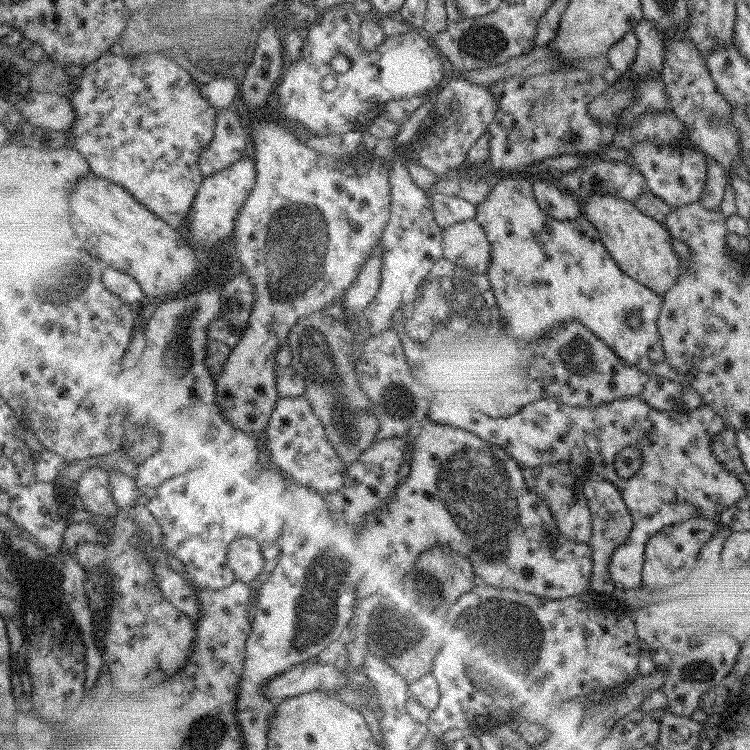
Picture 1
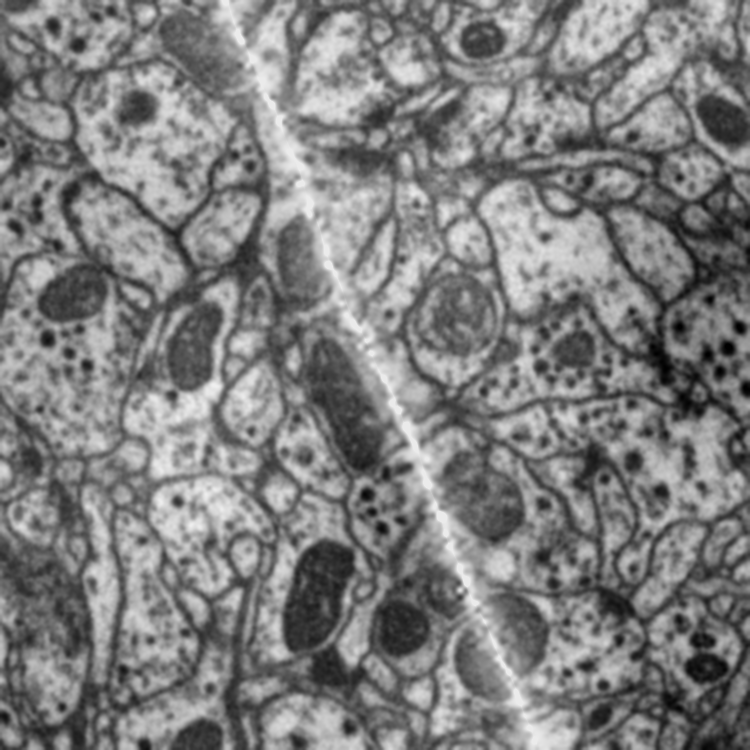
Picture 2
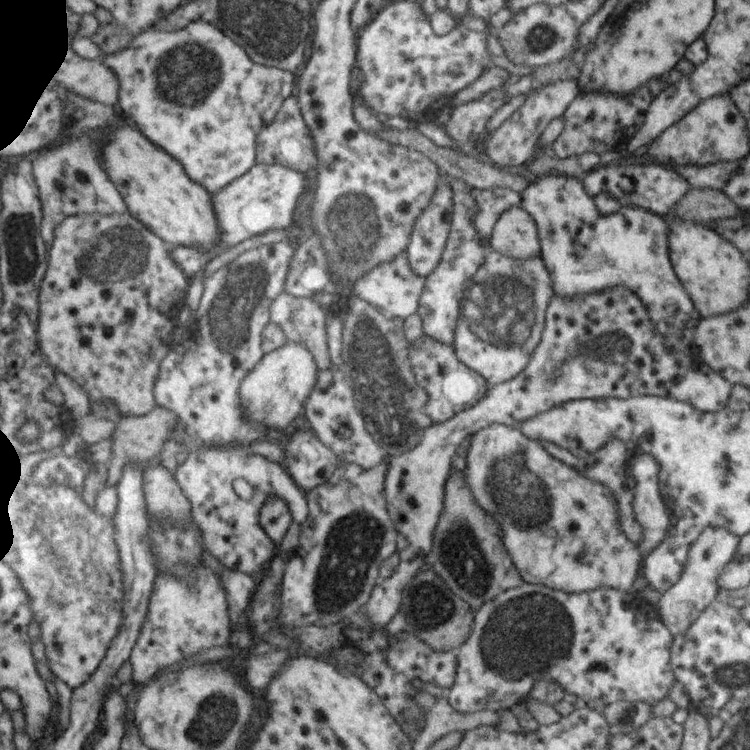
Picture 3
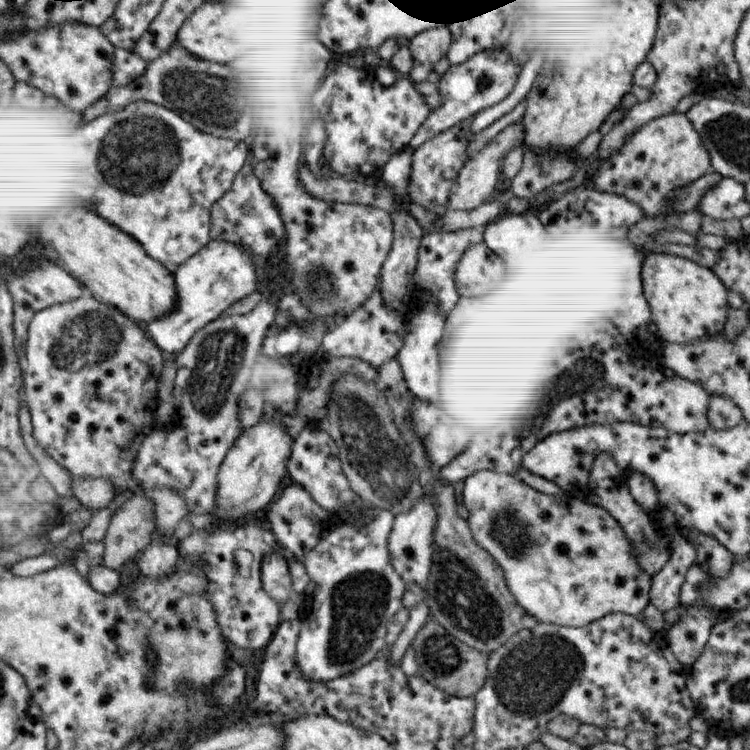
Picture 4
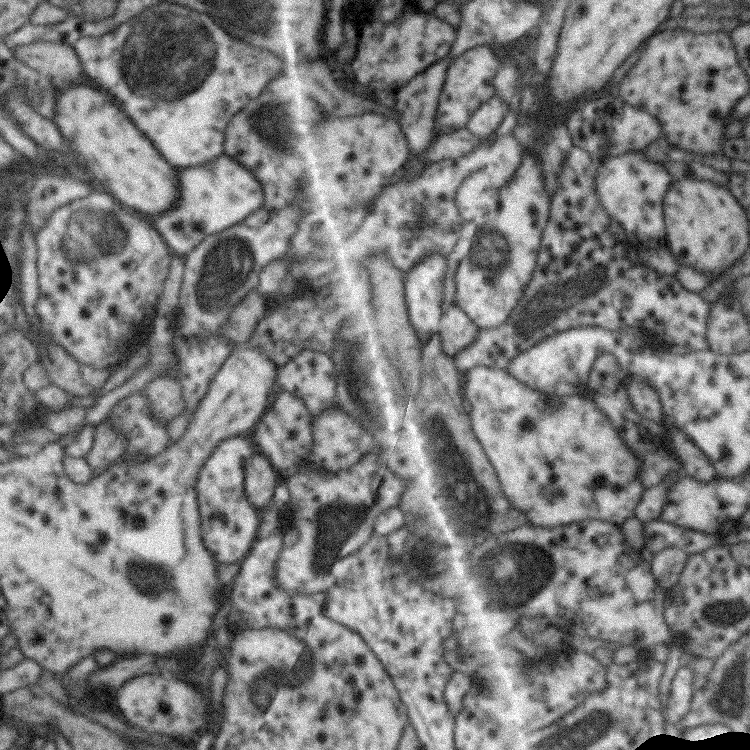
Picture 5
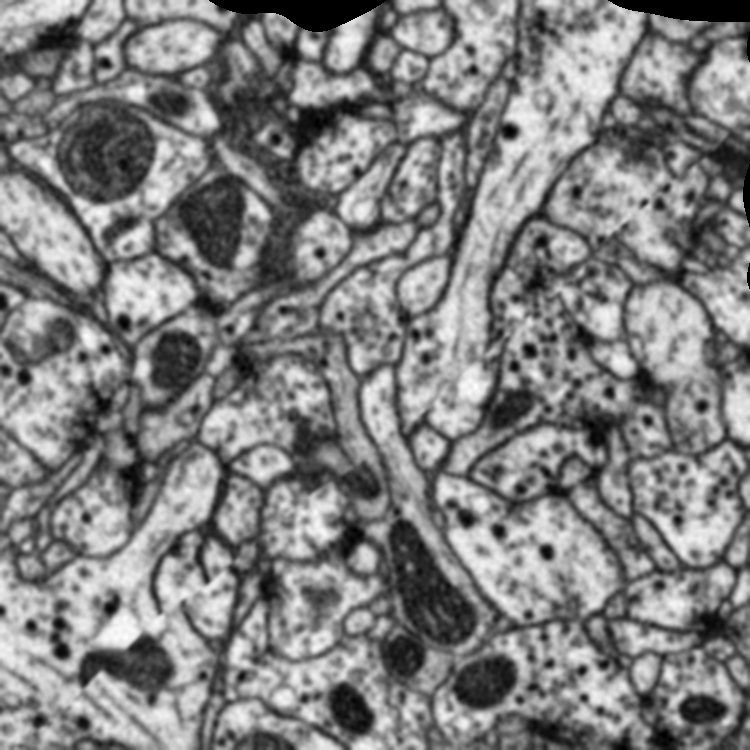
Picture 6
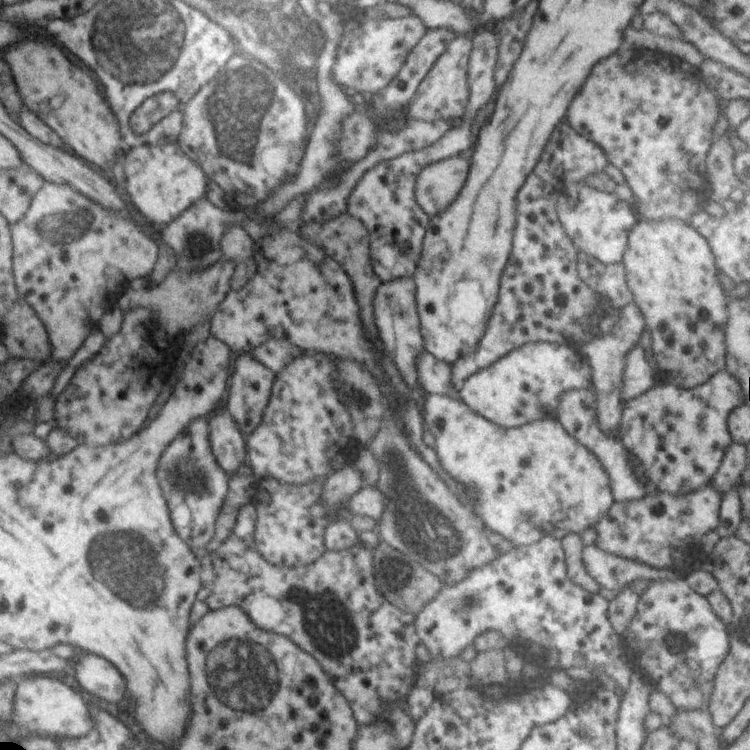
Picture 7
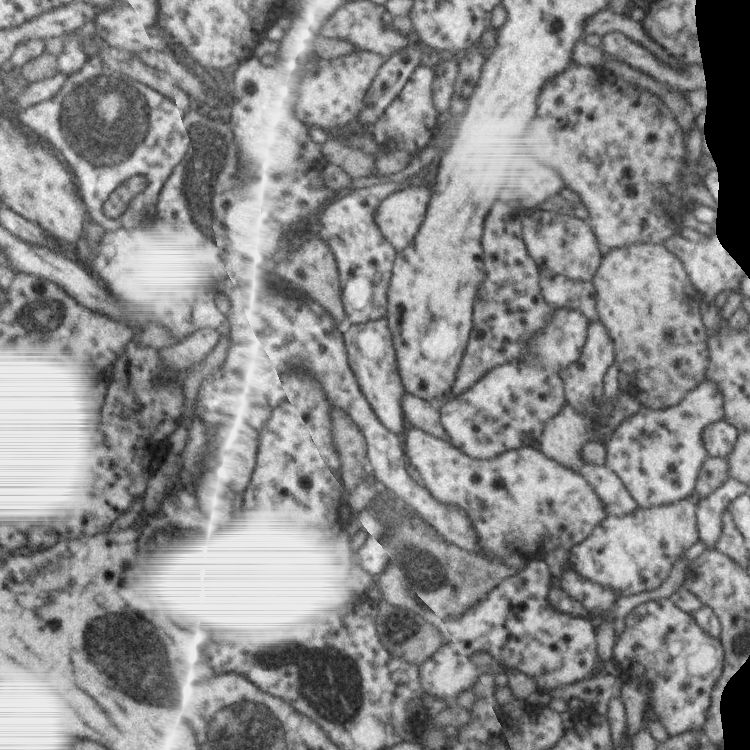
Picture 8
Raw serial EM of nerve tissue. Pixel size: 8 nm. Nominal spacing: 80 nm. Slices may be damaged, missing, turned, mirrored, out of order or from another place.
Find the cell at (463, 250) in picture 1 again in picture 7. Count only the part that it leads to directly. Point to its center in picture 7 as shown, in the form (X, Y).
(437, 188)

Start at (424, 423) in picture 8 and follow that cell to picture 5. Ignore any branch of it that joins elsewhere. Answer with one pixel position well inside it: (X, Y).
(459, 332)

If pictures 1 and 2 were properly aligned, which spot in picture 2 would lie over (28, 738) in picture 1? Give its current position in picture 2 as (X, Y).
(24, 740)

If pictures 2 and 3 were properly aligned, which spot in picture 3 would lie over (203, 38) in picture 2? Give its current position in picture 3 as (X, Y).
(255, 8)

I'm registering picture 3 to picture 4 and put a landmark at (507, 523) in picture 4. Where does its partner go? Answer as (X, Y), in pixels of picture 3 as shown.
(514, 482)

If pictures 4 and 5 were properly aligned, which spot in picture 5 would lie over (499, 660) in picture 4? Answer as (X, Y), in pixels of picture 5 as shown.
(474, 556)

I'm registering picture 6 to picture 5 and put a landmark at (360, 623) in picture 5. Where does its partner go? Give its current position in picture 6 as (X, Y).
(332, 723)

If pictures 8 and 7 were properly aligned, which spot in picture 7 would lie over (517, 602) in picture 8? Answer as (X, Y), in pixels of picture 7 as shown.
(532, 575)

